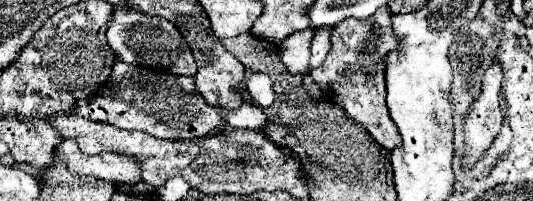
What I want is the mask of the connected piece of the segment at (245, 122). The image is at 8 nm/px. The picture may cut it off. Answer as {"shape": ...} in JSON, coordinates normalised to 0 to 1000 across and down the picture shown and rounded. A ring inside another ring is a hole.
{"shape":[[[456,507],[445,557],[422,557],[422,547],[415,547],[415,577],[418,577],[418,587],[426,597],[426,617],[433,617],[437,637],[493,647],[497,627],[505,627],[501,567],[497,567],[490,537],[482,537],[478,517],[463,517],[463,507]]]}

